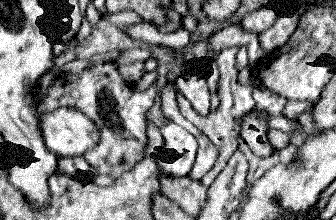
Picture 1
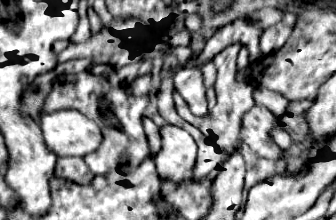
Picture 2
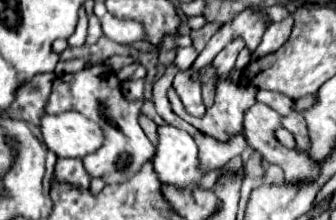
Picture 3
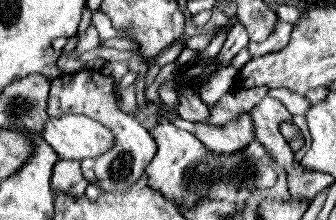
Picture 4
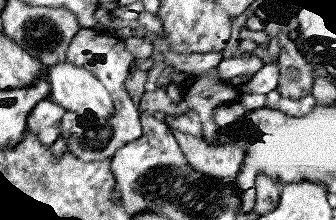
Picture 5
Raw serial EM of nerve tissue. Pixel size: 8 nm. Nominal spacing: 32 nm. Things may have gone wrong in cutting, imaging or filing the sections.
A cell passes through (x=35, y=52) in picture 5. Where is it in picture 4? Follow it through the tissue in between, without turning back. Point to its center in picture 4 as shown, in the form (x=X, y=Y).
(x=23, y=106)

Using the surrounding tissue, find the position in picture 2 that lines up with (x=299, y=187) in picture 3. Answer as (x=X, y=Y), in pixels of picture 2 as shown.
(x=299, y=187)

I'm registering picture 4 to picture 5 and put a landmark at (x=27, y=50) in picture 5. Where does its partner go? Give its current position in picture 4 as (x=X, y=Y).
(x=16, y=128)

